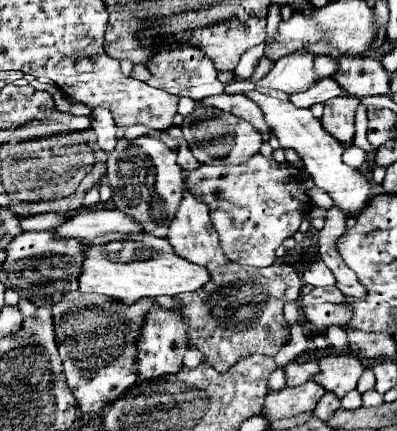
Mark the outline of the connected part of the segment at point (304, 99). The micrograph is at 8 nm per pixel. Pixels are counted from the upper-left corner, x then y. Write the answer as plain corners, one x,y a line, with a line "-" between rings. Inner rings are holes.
321,79
319,83
315,83
313,87
309,87
303,93
289,93
289,99
297,105
297,107
311,107
315,103
325,103
331,97
341,95
341,87
337,85
335,79

